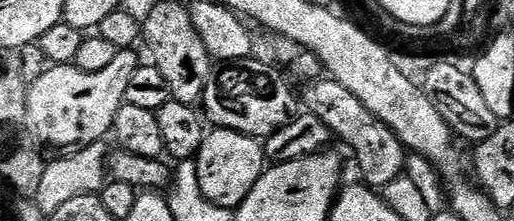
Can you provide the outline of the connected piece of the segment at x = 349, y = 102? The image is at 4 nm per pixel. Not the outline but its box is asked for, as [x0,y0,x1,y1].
[302,77,406,191]

